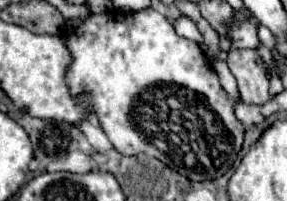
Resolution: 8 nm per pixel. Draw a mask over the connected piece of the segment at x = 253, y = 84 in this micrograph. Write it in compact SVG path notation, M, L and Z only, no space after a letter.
M219 37L219 49L227 51L227 65L239 83L239 95L245 103L265 103L269 95L269 75L261 65L261 57L251 49L233 49L229 37Z

